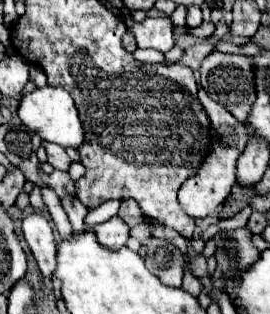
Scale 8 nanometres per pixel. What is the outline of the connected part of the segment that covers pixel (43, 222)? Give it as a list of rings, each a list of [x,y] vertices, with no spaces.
[[[41,213],[27,215],[23,219],[23,237],[29,243],[33,257],[37,259],[41,275],[51,277],[57,267],[57,253],[55,253],[57,241],[51,221],[47,221]]]

